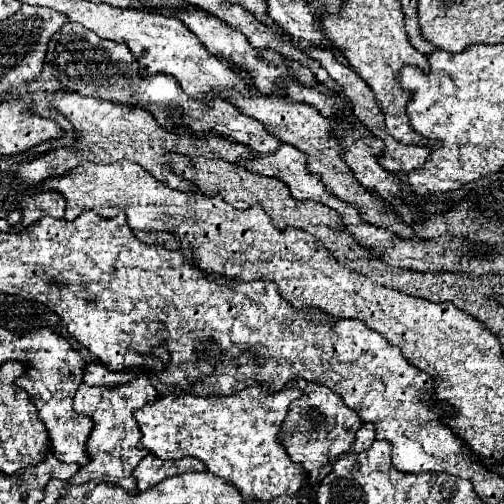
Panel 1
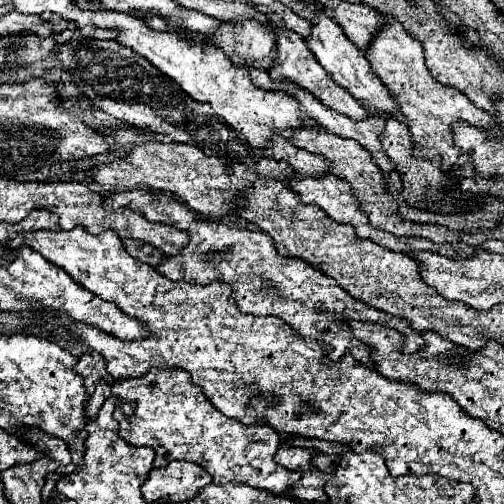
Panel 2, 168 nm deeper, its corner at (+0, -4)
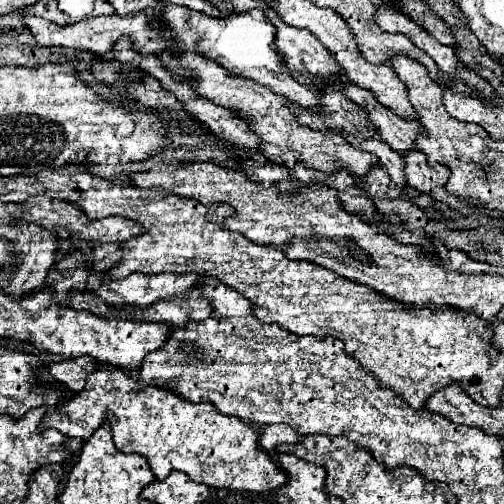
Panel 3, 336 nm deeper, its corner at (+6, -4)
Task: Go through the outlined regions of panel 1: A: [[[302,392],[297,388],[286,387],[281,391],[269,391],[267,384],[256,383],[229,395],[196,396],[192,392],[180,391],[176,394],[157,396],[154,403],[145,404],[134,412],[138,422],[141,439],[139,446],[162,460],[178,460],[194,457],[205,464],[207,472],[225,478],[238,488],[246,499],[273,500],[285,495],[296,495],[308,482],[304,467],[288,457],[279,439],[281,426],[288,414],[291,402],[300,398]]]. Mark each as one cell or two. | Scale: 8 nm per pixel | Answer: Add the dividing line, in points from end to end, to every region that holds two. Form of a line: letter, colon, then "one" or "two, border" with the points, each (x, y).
A: one

